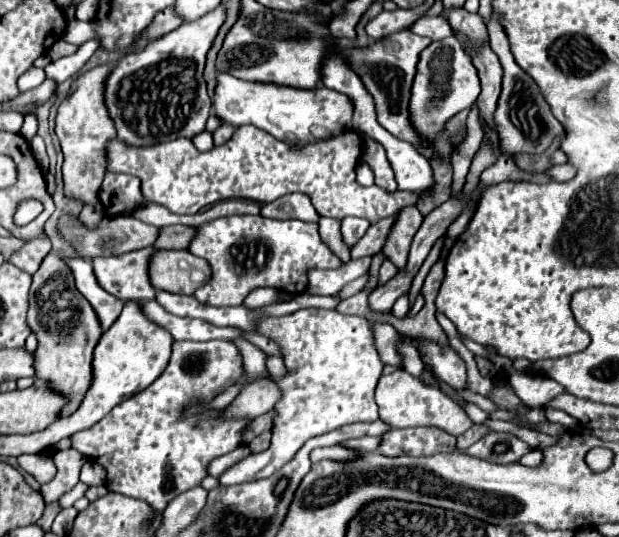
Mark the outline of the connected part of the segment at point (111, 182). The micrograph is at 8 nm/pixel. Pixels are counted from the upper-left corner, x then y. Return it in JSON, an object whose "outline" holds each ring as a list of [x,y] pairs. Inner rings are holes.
{"outline":[[[105,175],[101,191],[99,191],[99,201],[103,207],[107,207],[107,215],[125,215],[135,205],[145,203],[143,195],[139,193],[139,177],[131,175]]]}

